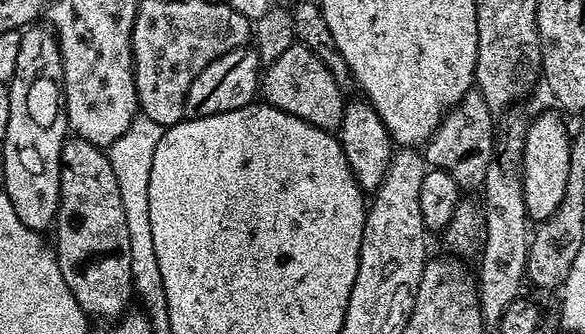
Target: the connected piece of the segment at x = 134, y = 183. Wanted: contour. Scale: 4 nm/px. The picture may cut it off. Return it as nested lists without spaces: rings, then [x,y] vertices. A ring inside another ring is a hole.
[[[142,114],[130,122],[130,128],[108,147],[107,155],[113,174],[120,189],[121,204],[124,205],[125,224],[129,231],[130,270],[132,287],[139,282],[147,282],[147,266],[157,266],[157,256],[153,247],[153,234],[149,229],[149,172],[152,171],[153,155],[164,127]]]

